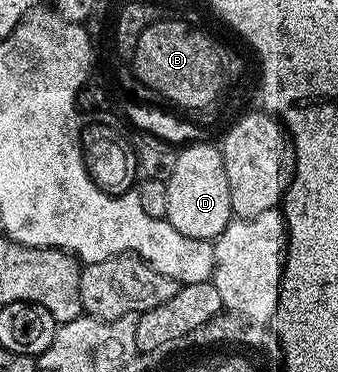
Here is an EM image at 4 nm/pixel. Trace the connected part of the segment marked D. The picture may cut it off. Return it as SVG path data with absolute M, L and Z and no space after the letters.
M207 141L193 142L183 146L176 157L172 177L164 180L168 193L166 219L184 237L217 240L219 235L235 218L232 209L232 193L228 189L228 169L224 169L221 146L214 147Z

